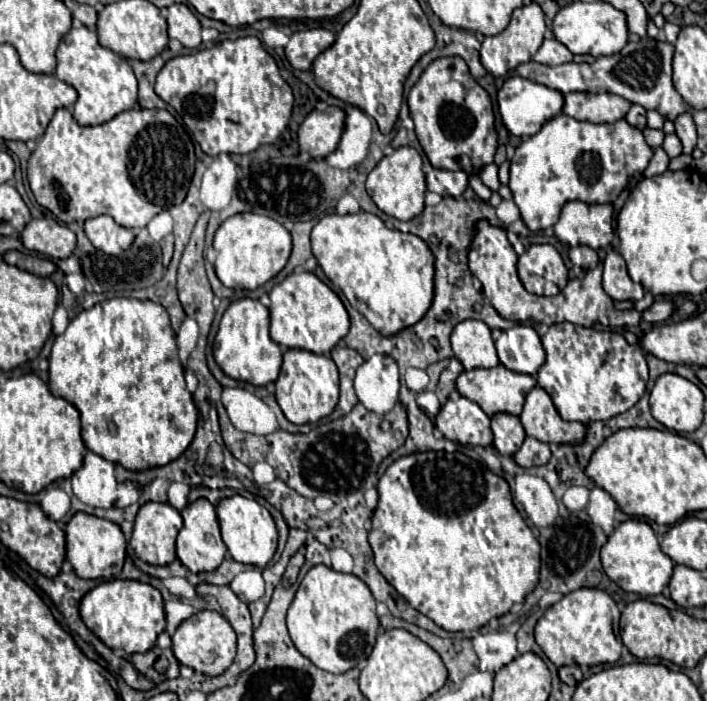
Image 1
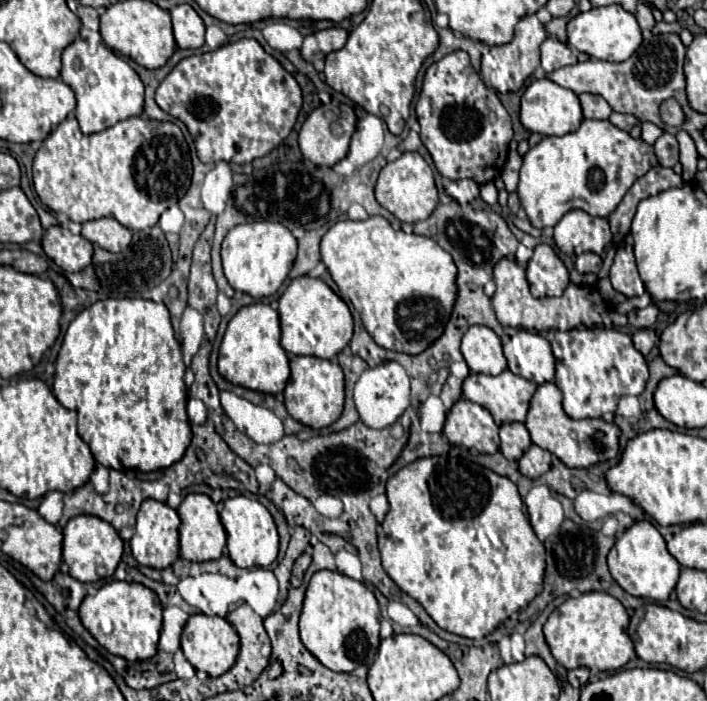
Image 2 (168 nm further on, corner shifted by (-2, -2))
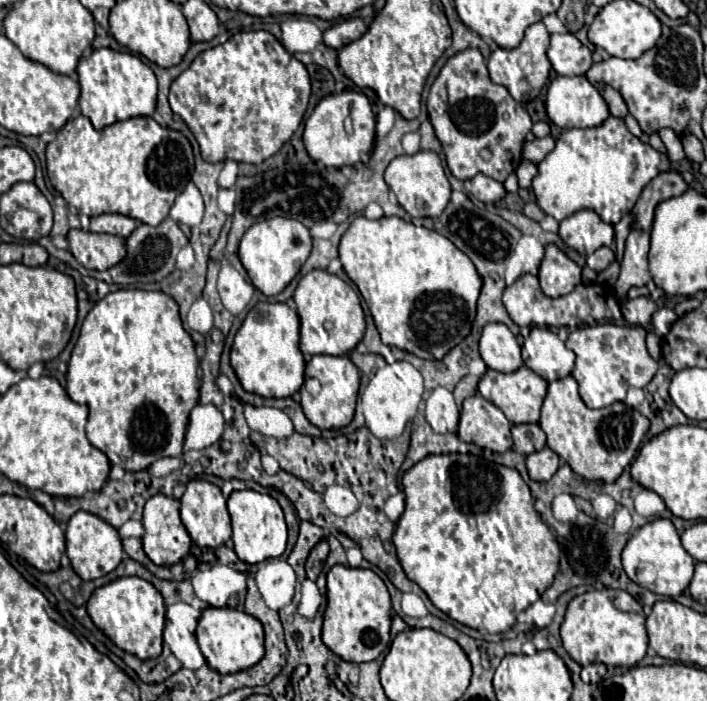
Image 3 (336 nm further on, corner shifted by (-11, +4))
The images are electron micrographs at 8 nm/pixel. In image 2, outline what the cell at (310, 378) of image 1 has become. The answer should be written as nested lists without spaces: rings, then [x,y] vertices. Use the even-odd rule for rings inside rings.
[[[297,355],[297,357],[291,357],[289,365],[291,365],[291,377],[283,391],[285,407],[289,415],[295,421],[313,429],[321,429],[337,421],[343,411],[343,401],[345,401],[345,395],[343,395],[345,381],[343,381],[343,371],[339,369],[339,363],[311,357],[311,355]]]

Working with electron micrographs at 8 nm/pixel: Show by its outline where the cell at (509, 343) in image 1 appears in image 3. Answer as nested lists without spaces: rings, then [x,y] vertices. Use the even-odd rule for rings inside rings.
[[[546,327],[530,329],[530,335],[522,345],[522,357],[526,367],[546,381],[568,377],[574,369],[574,353]]]

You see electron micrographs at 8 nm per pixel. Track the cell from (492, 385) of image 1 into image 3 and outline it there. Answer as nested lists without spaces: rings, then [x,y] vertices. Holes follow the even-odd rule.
[[[524,365],[514,373],[500,373],[500,371],[488,369],[488,373],[480,379],[478,393],[486,401],[500,407],[504,411],[506,419],[516,425],[516,423],[538,423],[540,421],[540,407],[546,397],[546,387],[548,387],[546,379],[542,379],[540,375],[536,375],[532,369],[528,369]]]

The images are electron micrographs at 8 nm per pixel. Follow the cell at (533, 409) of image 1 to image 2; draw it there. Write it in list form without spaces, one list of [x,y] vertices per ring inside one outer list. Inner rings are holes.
[[[543,383],[537,387],[529,405],[525,427],[529,427],[529,435],[535,445],[551,451],[571,467],[587,467],[599,461],[613,459],[619,453],[619,429],[603,419],[569,419],[561,407],[561,393],[555,383]]]

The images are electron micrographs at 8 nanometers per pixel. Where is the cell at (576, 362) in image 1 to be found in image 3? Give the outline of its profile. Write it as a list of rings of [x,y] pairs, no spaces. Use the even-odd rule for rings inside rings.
[[[586,325],[568,335],[566,347],[576,353],[572,375],[580,385],[582,401],[590,409],[602,409],[614,401],[624,401],[628,387],[646,387],[658,371],[658,363],[646,349],[646,329],[638,325]]]

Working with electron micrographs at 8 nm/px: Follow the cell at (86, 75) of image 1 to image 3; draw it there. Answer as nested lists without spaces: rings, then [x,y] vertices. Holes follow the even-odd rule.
[[[94,49],[90,55],[82,57],[78,63],[80,81],[80,111],[86,115],[94,129],[104,129],[116,121],[126,121],[134,117],[150,117],[156,109],[156,75],[142,63],[140,57],[132,53]]]

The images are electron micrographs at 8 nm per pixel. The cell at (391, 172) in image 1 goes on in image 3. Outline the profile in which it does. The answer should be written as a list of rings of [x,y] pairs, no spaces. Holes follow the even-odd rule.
[[[420,151],[416,155],[400,155],[392,159],[384,179],[388,187],[394,191],[398,203],[412,217],[440,217],[450,201],[450,183],[444,173],[442,161],[434,151]]]

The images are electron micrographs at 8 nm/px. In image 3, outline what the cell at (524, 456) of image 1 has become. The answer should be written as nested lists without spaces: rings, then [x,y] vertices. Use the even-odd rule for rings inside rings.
[[[544,447],[542,451],[536,451],[526,457],[526,467],[530,479],[542,483],[556,473],[556,469],[560,467],[560,457],[550,447]]]

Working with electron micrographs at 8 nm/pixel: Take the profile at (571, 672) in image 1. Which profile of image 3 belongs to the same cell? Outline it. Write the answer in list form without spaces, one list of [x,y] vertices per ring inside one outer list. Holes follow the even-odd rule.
[[[592,663],[582,667],[580,676],[585,683],[598,684],[607,673],[607,667],[603,663]]]

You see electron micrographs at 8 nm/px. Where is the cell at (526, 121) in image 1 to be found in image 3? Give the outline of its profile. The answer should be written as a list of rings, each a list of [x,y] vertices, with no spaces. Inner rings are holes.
[[[556,77],[546,97],[548,117],[564,129],[598,127],[608,117],[608,105],[586,77]]]

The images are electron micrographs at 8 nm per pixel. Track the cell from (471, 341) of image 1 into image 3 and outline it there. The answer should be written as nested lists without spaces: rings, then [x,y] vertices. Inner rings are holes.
[[[488,323],[480,337],[480,355],[484,363],[500,373],[512,373],[522,367],[520,345],[504,323]]]

